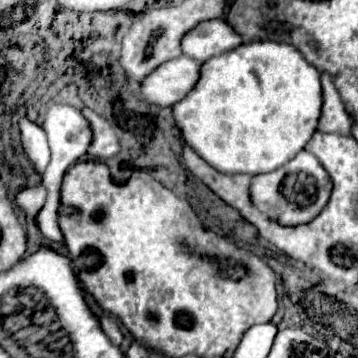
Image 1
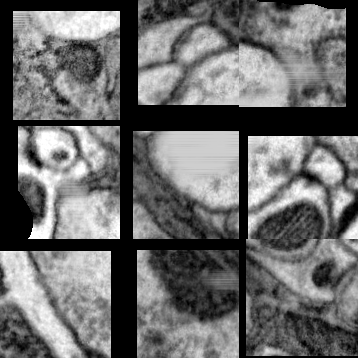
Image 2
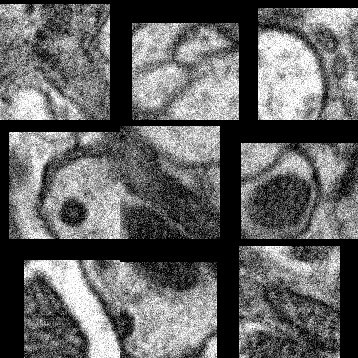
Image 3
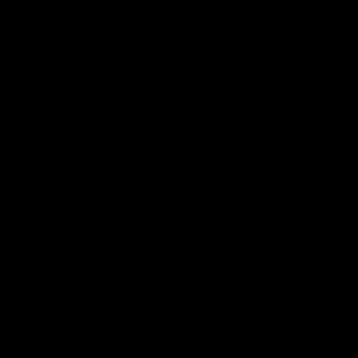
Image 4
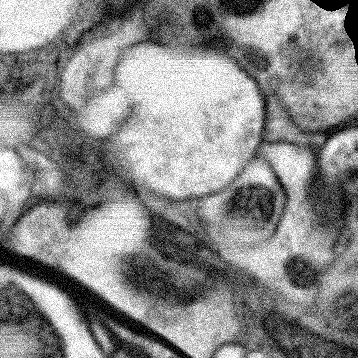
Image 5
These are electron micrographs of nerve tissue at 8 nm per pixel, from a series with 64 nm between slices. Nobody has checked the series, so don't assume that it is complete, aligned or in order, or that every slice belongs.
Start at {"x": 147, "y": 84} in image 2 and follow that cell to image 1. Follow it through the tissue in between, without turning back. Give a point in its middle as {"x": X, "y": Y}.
{"x": 169, "y": 84}

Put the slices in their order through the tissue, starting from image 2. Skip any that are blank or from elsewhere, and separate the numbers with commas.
2, 3, 5, 1

